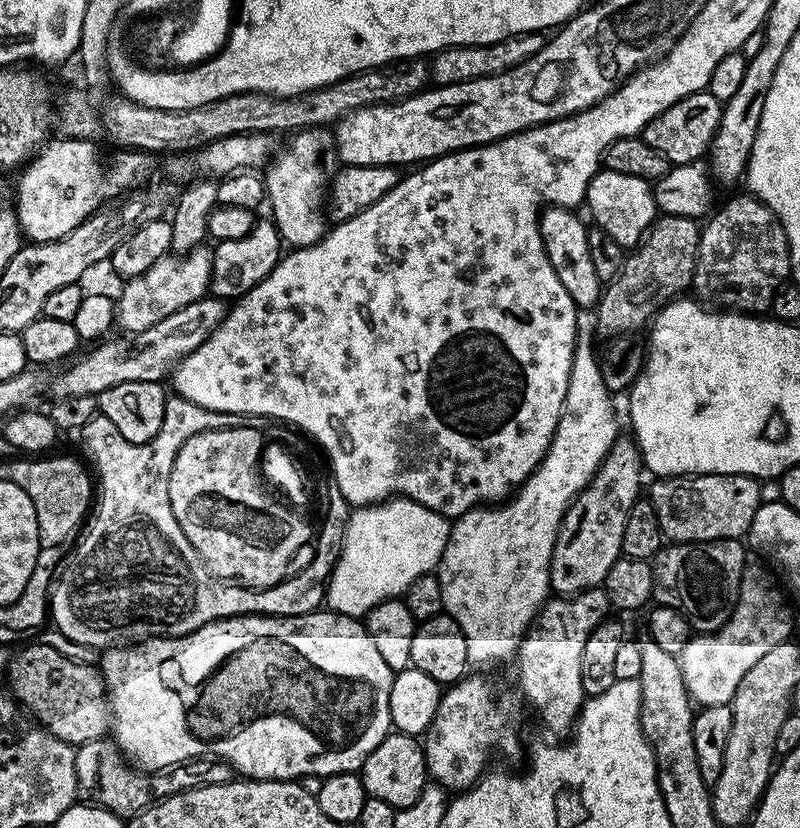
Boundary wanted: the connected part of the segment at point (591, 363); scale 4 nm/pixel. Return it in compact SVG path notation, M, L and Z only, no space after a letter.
M584 342L577 343L576 354L572 357L566 400L558 418L558 426L554 430L554 438L531 478L525 480L503 506L471 508L451 525L446 550L438 565L438 575L442 582L444 612L458 622L466 638L468 663L473 669L488 670L484 668L491 664L511 661L516 655L516 649L520 647L524 633L532 627L532 621L549 599L548 567L562 518L578 493L592 481L606 454L618 439L616 412L612 409L611 399L613 397L604 386L600 363L597 357L592 357L591 346Z

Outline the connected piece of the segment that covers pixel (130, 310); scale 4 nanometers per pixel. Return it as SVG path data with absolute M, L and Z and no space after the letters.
M207 247L194 248L190 252L169 254L154 262L150 270L138 274L127 281L120 292L120 300L115 301L115 323L124 334L141 332L154 322L162 322L162 318L170 318L182 306L190 306L190 302L198 302L209 295L212 283L212 254Z

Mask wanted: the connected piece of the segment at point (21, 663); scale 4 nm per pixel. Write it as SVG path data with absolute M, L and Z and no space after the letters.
M32 644L9 659L6 679L7 691L16 703L27 709L32 719L54 738L79 746L109 735L108 690L99 667L75 664L66 653L48 644Z

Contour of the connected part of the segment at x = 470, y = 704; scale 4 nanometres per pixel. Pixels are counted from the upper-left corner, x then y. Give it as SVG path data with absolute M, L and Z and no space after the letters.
M468 674L463 680L457 680L441 695L438 714L430 722L427 732L422 737L424 757L429 777L443 789L452 794L468 791L484 775L495 752L504 756L516 756L520 752L520 732L516 729L516 716L512 712L503 712L496 701L496 692L484 674Z

